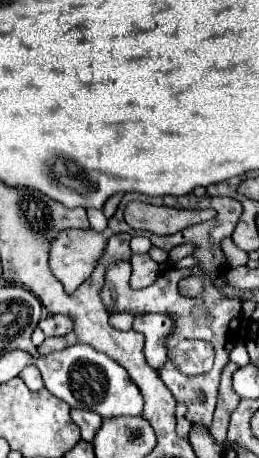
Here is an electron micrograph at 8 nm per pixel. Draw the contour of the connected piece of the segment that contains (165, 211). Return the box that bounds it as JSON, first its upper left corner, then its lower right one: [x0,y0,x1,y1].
[124,202,216,236]

